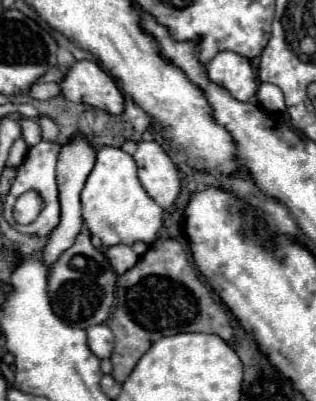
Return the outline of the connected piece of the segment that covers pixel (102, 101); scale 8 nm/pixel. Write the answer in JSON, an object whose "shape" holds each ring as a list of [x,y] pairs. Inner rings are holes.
{"shape":[[[81,60],[69,66],[61,90],[67,100],[99,108],[113,116],[119,116],[125,110],[125,98],[115,80],[97,62]]]}

